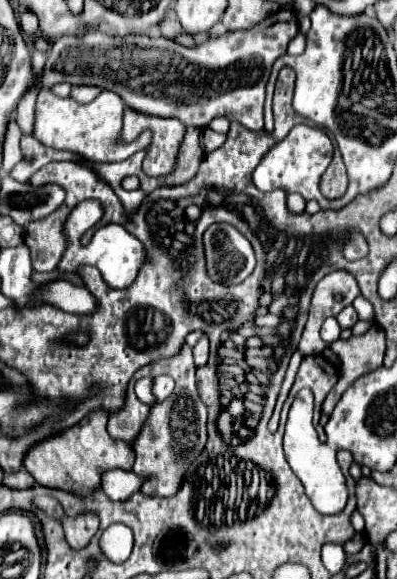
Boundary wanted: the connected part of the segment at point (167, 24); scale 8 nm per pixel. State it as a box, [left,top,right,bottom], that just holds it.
[158,19,184,39]

